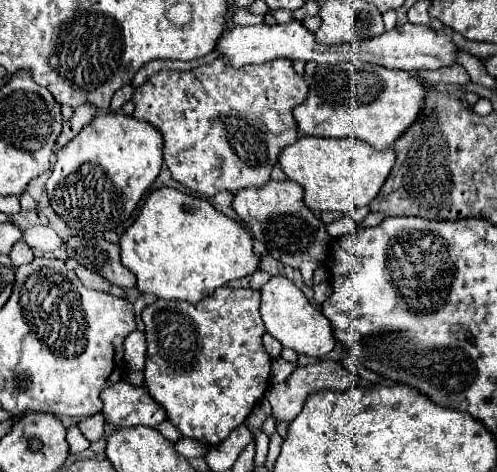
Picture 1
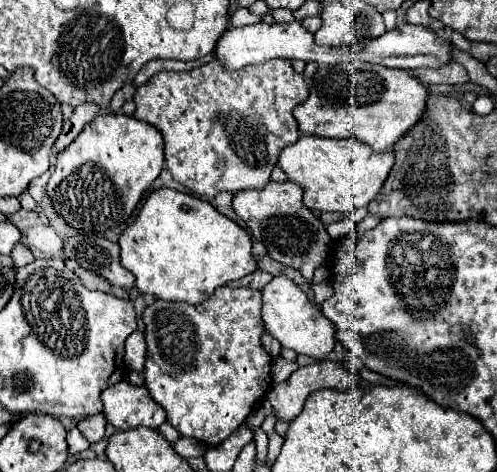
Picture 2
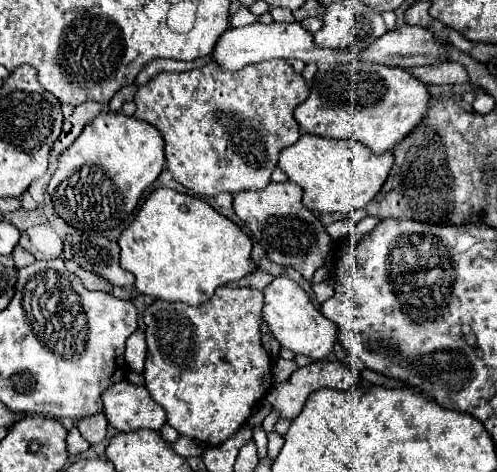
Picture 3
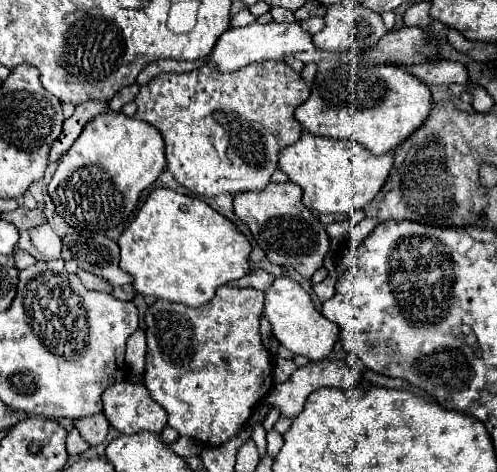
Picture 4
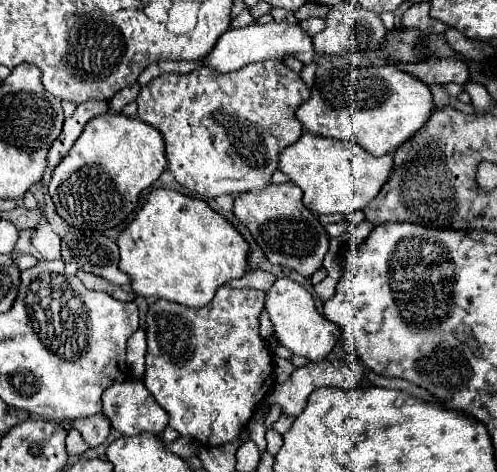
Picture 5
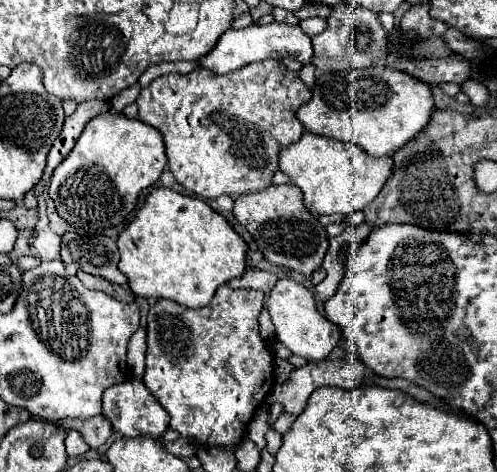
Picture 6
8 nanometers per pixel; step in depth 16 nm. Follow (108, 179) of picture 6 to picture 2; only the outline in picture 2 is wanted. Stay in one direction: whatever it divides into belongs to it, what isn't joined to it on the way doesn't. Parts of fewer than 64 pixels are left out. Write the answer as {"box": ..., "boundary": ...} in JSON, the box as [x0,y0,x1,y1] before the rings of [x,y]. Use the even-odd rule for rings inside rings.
{"box":[46,114,164,232],"boundary":[[[98,114],[78,138],[58,154],[56,168],[46,186],[54,210],[64,222],[84,232],[104,232],[126,222],[144,190],[164,166],[164,142],[156,128],[134,116]]]}

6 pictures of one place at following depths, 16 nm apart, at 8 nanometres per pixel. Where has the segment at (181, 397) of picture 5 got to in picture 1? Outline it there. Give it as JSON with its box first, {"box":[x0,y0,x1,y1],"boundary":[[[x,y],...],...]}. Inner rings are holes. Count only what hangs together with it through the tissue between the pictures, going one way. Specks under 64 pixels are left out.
{"box":[142,288,272,446],"boundary":[[[218,288],[208,300],[200,304],[166,302],[156,300],[142,312],[146,324],[146,388],[150,396],[166,410],[168,420],[182,432],[182,436],[194,438],[206,446],[224,442],[232,430],[236,430],[256,402],[270,388],[272,358],[262,346],[264,322],[260,318],[260,292],[252,288]]]}

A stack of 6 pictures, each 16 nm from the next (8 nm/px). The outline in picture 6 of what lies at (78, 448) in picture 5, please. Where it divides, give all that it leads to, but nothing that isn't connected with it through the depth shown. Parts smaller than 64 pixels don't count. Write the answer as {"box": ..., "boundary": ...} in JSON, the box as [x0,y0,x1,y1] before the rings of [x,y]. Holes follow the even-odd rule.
{"box":[66,430,90,456],"boundary":[[[70,430],[68,434],[66,434],[66,452],[68,452],[68,456],[82,456],[84,452],[88,452],[90,448],[88,448],[88,444],[84,442],[84,438],[80,436],[80,432],[76,432],[76,430]]]}

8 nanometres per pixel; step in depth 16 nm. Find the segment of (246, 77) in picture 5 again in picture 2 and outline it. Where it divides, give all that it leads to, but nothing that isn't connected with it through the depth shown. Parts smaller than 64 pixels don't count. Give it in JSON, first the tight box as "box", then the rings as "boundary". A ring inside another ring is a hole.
{"box":[134,60,308,198],"boundary":[[[268,60],[240,70],[224,70],[218,62],[210,62],[190,72],[160,72],[152,76],[134,94],[134,118],[160,130],[166,166],[172,178],[196,196],[214,198],[220,192],[236,194],[240,190],[258,190],[270,182],[280,150],[294,144],[300,136],[292,110],[306,98],[308,84],[302,74],[292,70],[288,60]]]}

